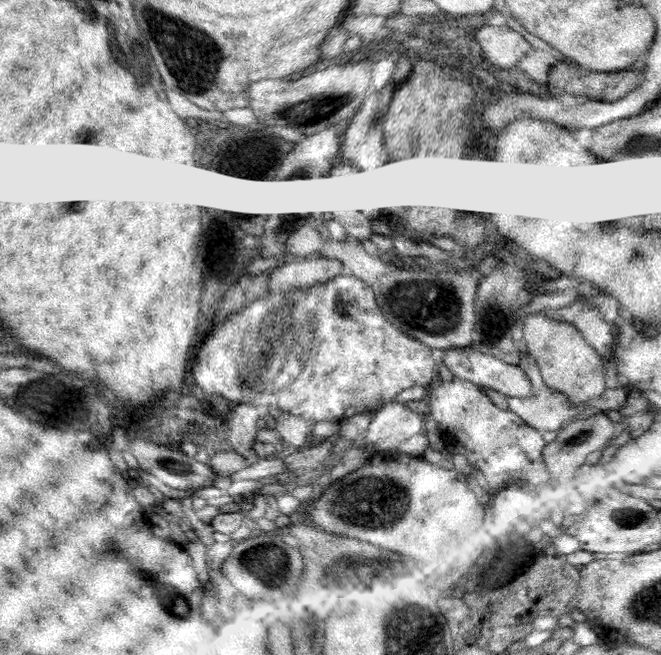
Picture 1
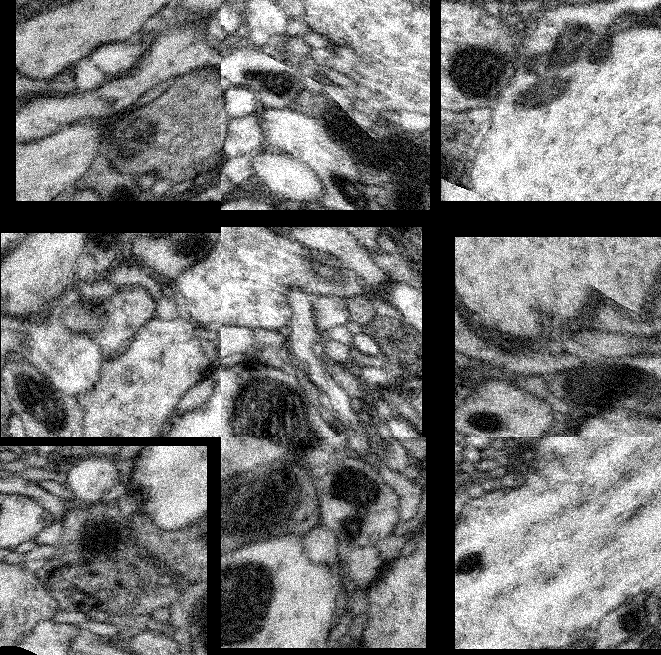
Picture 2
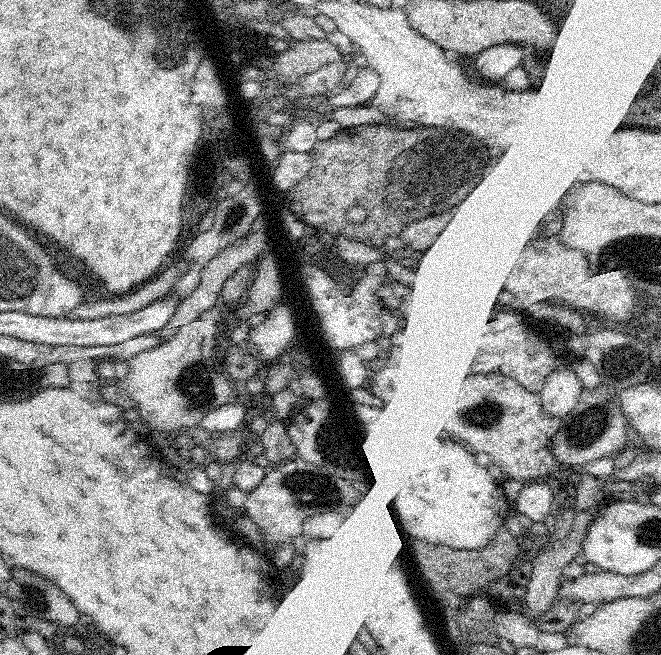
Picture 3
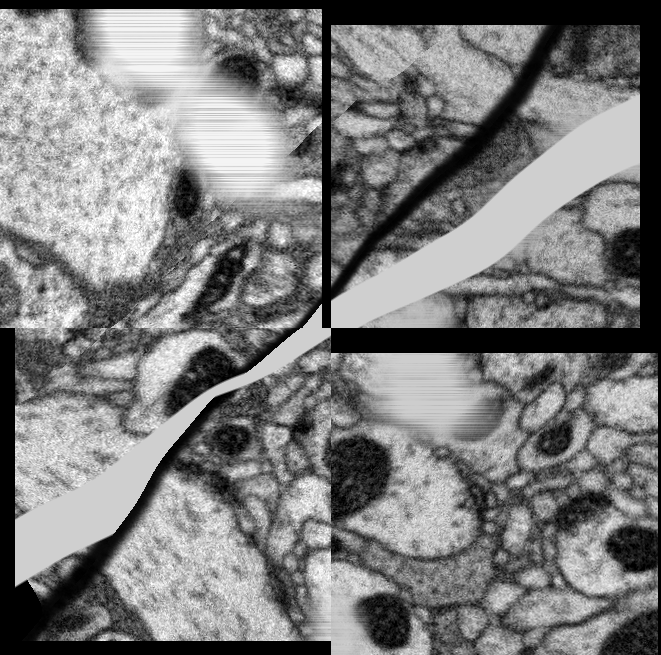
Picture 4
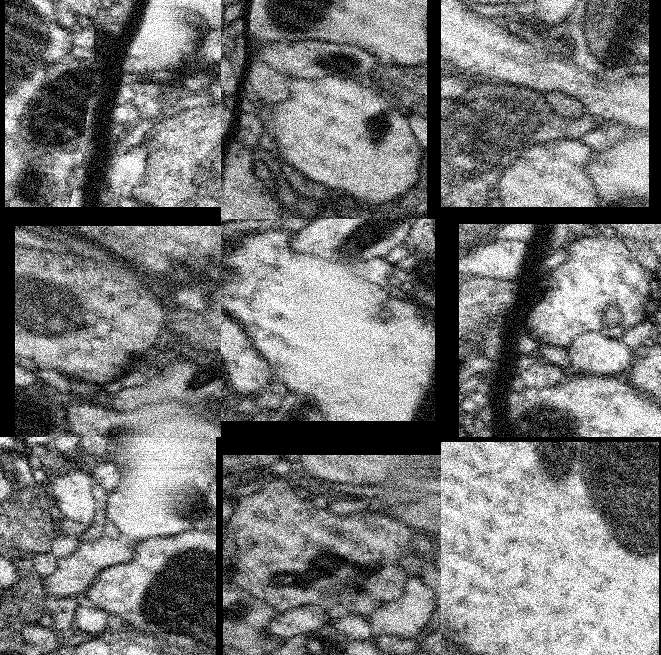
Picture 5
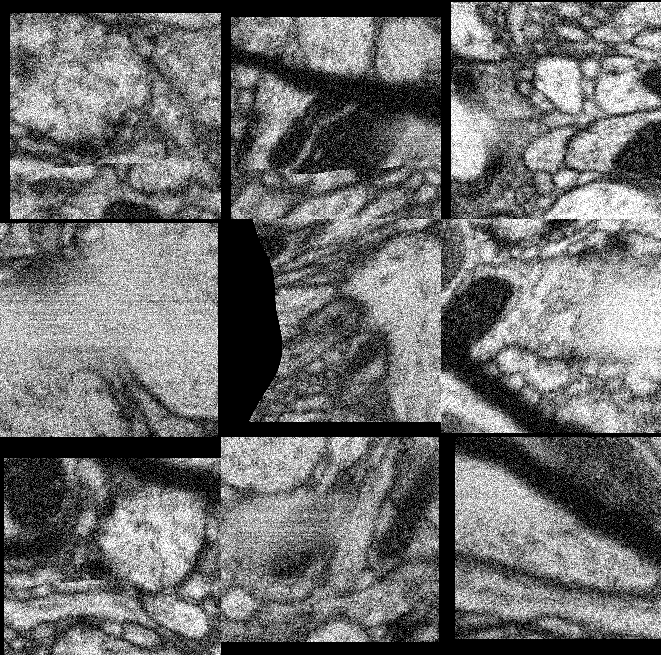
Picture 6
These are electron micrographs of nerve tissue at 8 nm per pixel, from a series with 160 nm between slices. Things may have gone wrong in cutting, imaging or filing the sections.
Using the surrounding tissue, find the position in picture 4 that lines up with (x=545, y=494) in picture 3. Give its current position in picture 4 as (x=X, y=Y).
(x=528, y=500)

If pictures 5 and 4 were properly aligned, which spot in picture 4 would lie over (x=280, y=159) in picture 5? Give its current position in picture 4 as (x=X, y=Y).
(x=314, y=602)

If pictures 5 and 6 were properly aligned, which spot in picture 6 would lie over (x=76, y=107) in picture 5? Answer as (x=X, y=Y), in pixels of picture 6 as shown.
(x=462, y=324)

